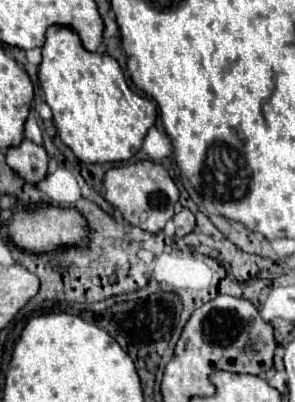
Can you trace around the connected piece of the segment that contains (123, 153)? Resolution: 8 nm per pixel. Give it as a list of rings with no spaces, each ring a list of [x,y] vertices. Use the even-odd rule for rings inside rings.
[[[55,25],[47,29],[47,39],[43,45],[43,61],[39,65],[39,81],[43,81],[45,101],[53,111],[53,121],[59,139],[83,163],[117,163],[131,159],[141,149],[145,133],[155,125],[157,119],[155,103],[149,97],[131,91],[119,63],[107,53],[87,51],[81,45],[79,35],[69,27]]]

